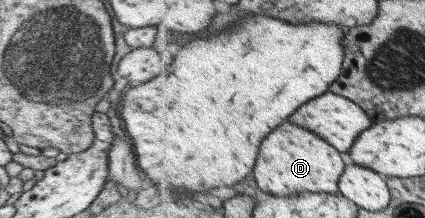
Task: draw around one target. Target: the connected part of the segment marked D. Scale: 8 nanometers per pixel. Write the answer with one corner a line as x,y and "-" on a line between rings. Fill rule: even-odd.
287,120
263,140
263,151
253,174
257,186
267,194
291,196
305,191
339,194
339,178
346,164
347,157
326,139

